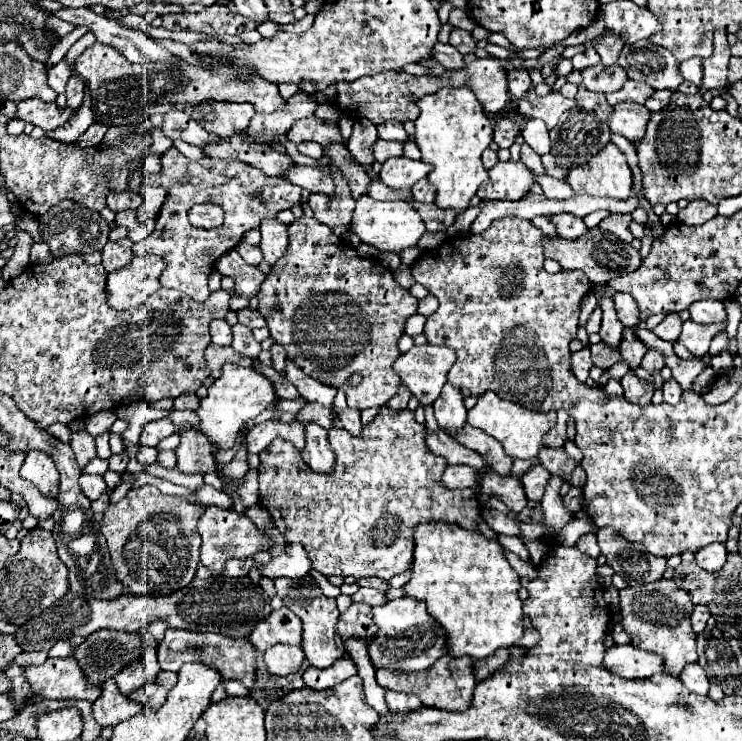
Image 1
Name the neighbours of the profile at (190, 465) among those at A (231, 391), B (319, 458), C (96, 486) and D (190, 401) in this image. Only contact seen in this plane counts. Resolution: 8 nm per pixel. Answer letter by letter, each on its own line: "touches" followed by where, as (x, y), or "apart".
A: touches (205, 436)
B: apart
C: apart
D: apart

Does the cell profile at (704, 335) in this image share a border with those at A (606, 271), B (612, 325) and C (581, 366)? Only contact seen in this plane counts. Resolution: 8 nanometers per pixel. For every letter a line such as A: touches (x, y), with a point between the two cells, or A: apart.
A: apart
B: apart
C: apart

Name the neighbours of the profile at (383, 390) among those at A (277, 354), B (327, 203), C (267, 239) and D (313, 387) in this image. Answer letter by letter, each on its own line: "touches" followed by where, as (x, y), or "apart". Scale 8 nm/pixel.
A: touches (282, 347)
B: touches (322, 224)
C: touches (286, 246)
D: touches (310, 376)

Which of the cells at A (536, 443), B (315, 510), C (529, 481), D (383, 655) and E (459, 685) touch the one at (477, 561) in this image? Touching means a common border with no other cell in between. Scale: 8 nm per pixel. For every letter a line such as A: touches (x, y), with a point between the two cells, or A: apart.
A: apart
B: touches (440, 521)
C: apart
D: touches (431, 617)
E: touches (460, 656)

